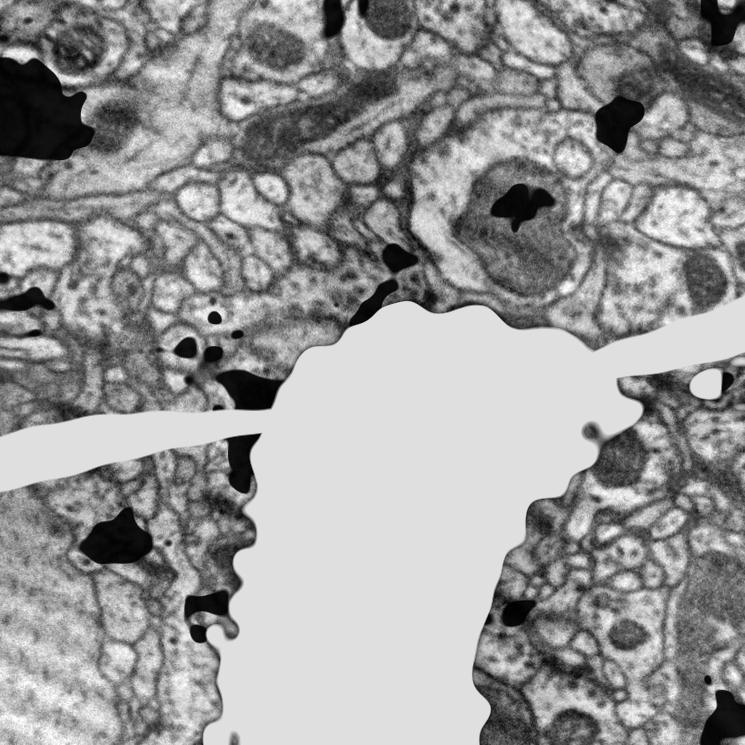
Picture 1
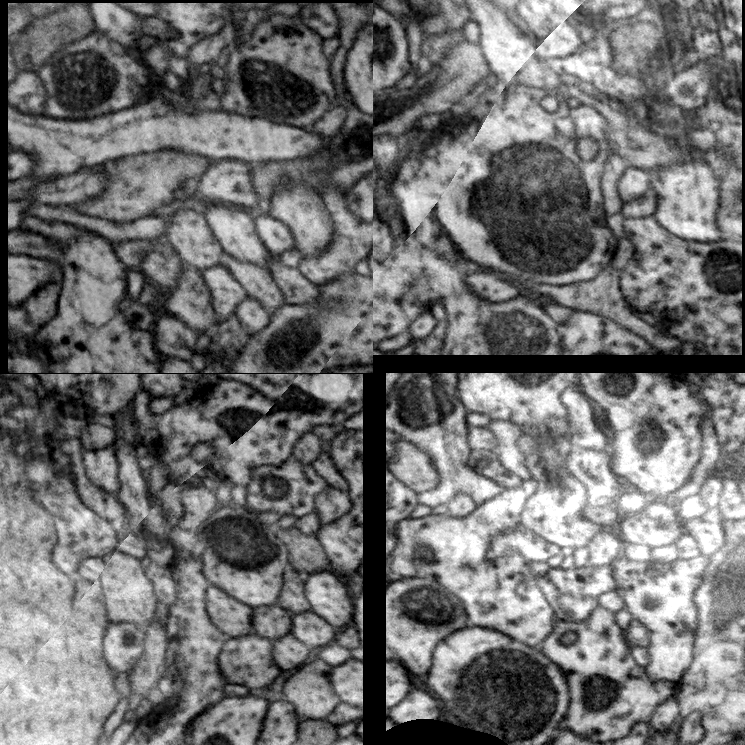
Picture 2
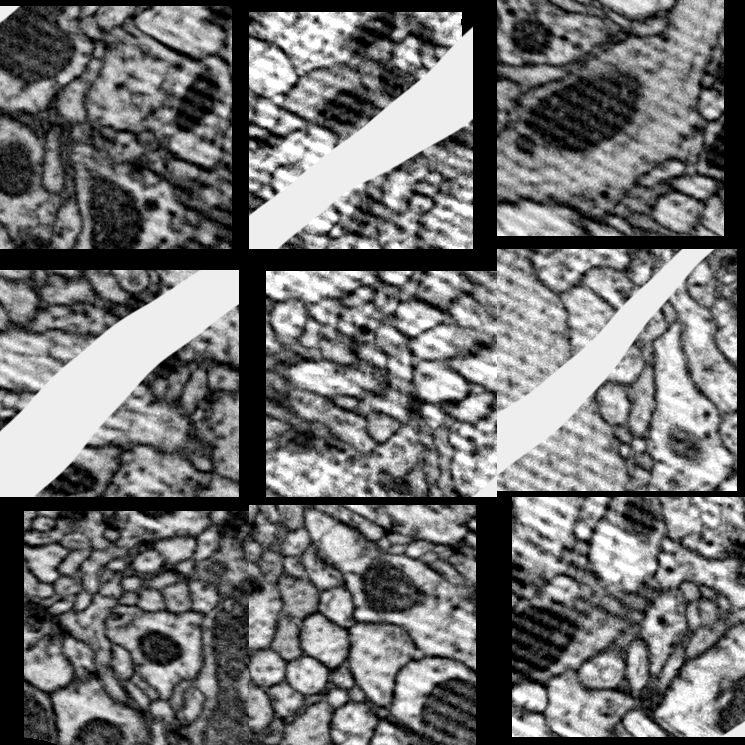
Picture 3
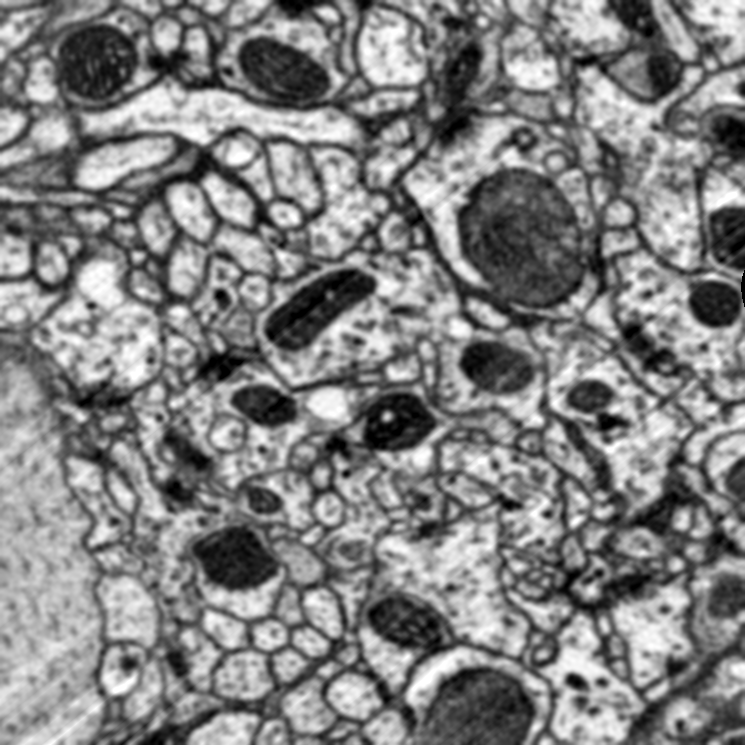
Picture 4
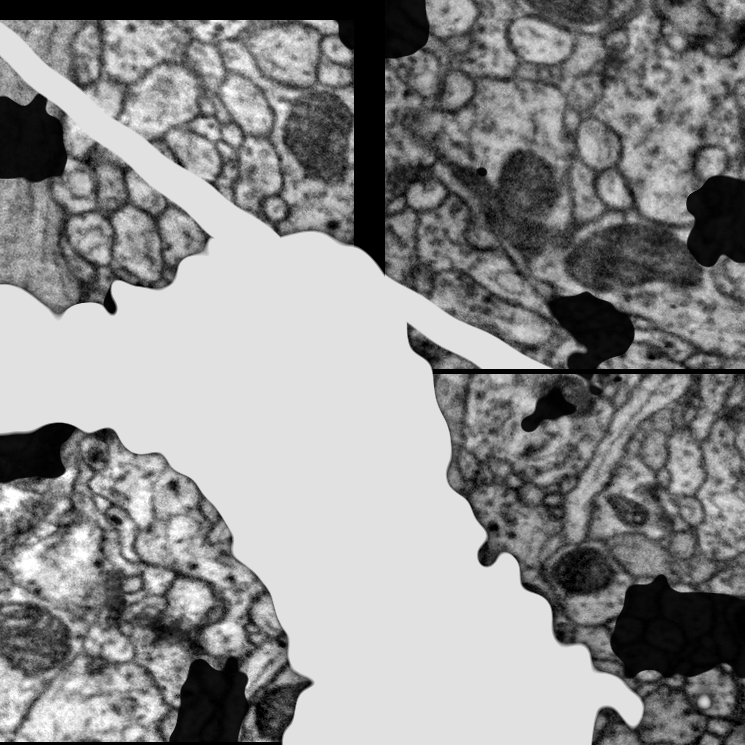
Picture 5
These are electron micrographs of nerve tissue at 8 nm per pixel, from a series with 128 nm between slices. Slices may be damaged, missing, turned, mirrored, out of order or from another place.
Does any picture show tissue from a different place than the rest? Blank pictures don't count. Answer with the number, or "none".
none

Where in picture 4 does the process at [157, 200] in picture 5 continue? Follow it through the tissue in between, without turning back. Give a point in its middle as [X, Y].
[193, 215]

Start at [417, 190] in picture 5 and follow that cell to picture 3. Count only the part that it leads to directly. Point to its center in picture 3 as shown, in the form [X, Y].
[133, 276]

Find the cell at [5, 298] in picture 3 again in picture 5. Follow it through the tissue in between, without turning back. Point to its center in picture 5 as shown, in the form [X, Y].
[185, 247]

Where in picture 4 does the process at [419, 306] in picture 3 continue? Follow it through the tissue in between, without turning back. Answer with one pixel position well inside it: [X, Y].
[179, 317]

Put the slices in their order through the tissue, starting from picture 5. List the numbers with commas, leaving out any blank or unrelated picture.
5, 4, 2, 1, 3

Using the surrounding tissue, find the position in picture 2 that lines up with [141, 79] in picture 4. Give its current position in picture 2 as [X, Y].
[135, 97]

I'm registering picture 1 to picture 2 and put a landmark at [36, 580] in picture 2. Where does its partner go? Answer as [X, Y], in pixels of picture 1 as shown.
[63, 578]

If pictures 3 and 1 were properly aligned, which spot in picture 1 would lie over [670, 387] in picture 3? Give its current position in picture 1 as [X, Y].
[174, 639]

